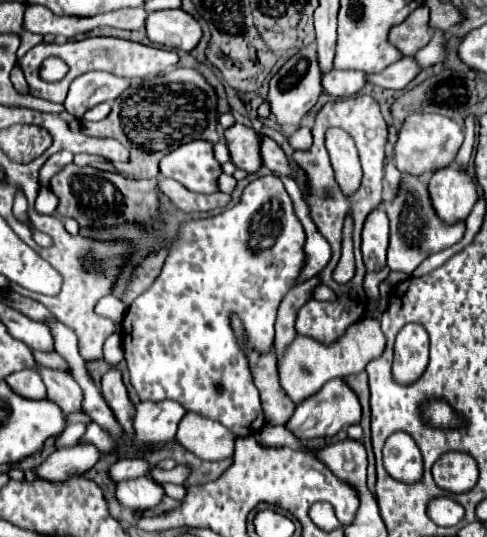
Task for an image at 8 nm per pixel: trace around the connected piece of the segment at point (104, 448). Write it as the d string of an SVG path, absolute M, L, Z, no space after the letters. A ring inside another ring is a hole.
M95 422L87 424L87 432L81 438L81 442L93 442L101 450L101 454L107 454L113 448L113 440L109 440L105 430L101 430L101 426L97 426Z

